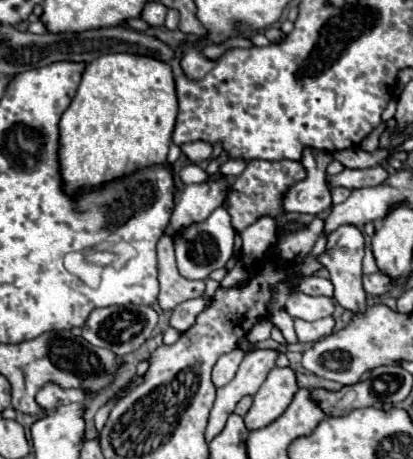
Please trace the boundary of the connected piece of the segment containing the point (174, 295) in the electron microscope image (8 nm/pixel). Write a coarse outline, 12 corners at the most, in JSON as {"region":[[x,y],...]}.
{"region":[[163,235],[159,257],[159,307],[203,295],[205,281],[185,279],[177,271],[173,241]]}

